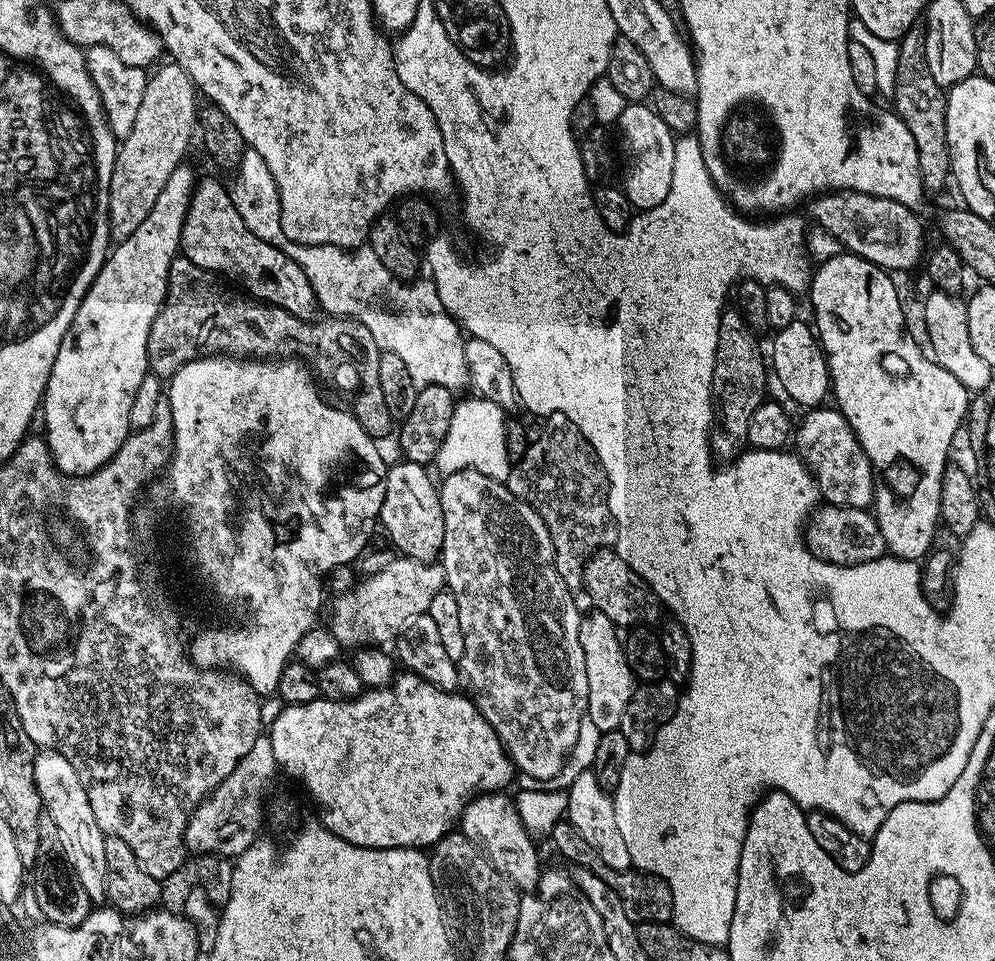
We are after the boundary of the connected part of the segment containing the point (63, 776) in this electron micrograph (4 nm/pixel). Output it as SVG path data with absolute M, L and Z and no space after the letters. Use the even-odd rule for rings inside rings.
M40 750L34 762L34 782L40 795L41 805L46 809L46 816L52 819L56 827L55 835L62 849L62 856L76 873L82 890L93 902L100 902L108 894L108 867L106 866L106 833L98 826L94 810L90 810L90 798L84 789L84 779L79 770L60 752Z

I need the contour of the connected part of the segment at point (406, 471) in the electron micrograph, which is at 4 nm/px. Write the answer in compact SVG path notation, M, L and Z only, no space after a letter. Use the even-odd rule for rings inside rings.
M401 459L387 469L384 478L384 497L380 511L379 527L389 536L391 547L401 556L409 556L411 560L435 561L440 554L442 538L444 537L444 519L442 518L442 502L437 481L428 477L429 469L422 464L415 464L409 460Z

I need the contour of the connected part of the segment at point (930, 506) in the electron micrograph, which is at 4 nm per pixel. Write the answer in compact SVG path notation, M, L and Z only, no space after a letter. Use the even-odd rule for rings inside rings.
M844 250L839 256L830 258L829 261L821 263L812 273L812 282L810 285L810 297L812 296L812 312L816 315L814 319L814 331L820 338L820 344L824 347L824 356L828 359L828 373L832 379L830 389L831 399L835 407L839 408L841 414L850 422L862 450L866 450L866 458L870 458L872 463L872 475L876 478L874 494L872 495L872 508L878 526L882 530L884 547L891 555L898 557L900 560L923 561L924 557L932 551L932 539L940 524L940 495L942 494L942 474L944 467L950 462L948 451L952 448L952 439L956 436L956 431L961 431L968 415L968 405L970 403L970 393L950 370L946 370L941 364L936 363L931 355L923 347L916 345L916 340L906 331L904 321L902 296L896 289L896 284L885 269L879 268L874 262L866 258L854 255L853 252Z

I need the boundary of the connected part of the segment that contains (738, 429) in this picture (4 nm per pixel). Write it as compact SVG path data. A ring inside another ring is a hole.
M728 306L720 313L716 365L712 379L712 430L708 434L708 444L712 447L713 457L720 462L731 462L745 451L748 444L750 414L754 414L754 410L758 410L758 406L766 399L764 391L768 388L768 380L770 384L770 372L766 367L765 353L764 356L760 353L760 344L756 341L756 336L757 333L749 328L742 318L739 308Z

